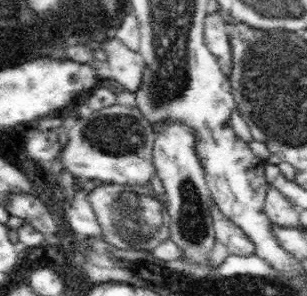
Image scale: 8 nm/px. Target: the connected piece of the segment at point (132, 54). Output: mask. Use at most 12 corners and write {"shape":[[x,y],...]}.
{"shape":[[119,38],[99,47],[112,78],[129,92],[140,89],[144,56]]}

